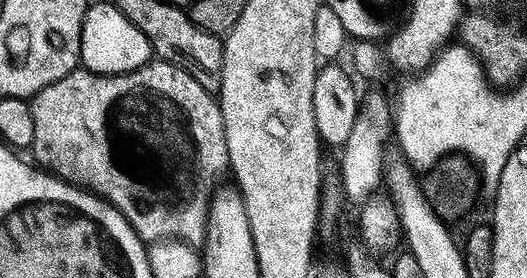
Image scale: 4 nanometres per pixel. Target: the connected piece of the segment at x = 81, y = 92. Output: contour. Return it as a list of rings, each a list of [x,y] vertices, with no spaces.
[[[151,59],[143,67],[133,69],[129,73],[92,73],[90,69],[84,67],[73,69],[67,75],[63,75],[63,79],[40,89],[28,102],[31,119],[34,120],[34,139],[31,152],[37,156],[38,162],[36,161],[36,164],[42,170],[60,177],[62,181],[84,187],[114,205],[133,224],[133,230],[140,235],[142,241],[157,243],[162,239],[176,239],[190,247],[197,247],[205,240],[205,225],[209,222],[211,200],[209,184],[212,183],[213,177],[217,177],[221,172],[226,172],[229,169],[229,152],[227,151],[223,115],[218,98],[214,94],[212,97],[208,93],[210,90],[207,86],[201,83],[184,64],[181,64],[182,66],[179,64]]]

